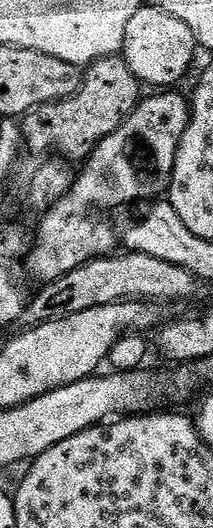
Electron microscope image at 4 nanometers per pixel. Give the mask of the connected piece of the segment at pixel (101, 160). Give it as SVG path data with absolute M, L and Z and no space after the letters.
M157 91L152 95L154 97L146 96L141 100L124 123L93 148L93 152L80 166L81 174L78 172L74 176L67 192L44 210L45 218L41 226L35 229L34 245L27 254L29 269L38 277L38 282L48 283L59 279L67 275L67 271L75 271L75 267L97 257L108 257L118 248L119 233L113 230L111 222L104 221L99 214L89 214L92 209L100 205L129 205L132 201L153 203L168 194L175 155L179 151L179 139L183 139L183 131L187 131L190 102L186 98L184 101L177 91Z

